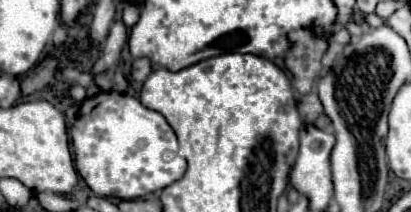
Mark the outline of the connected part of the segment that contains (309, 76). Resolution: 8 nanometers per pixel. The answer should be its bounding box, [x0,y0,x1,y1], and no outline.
[285,29,327,95]

